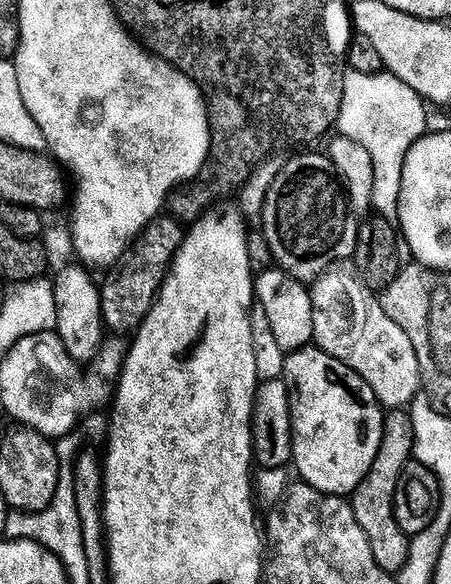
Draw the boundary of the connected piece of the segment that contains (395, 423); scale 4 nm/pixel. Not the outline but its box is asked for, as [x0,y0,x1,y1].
[350,409,414,551]

